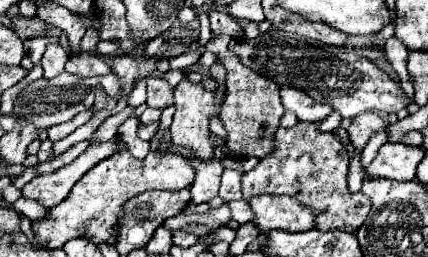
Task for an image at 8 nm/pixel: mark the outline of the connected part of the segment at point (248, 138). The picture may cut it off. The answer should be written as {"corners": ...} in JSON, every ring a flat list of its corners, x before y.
{"corners":[[217,35,205,45,207,51,213,51,219,55,217,61,223,63,227,69,227,81,225,81,227,91,225,91,223,111,221,111,221,121,229,133,227,145,229,145,233,157,239,157,239,159,261,157,263,159,263,155,269,155,271,147,275,145,273,137,275,137,275,131,279,127,281,115,285,113,285,107,279,99,281,87,277,83,271,83,271,79,257,75,255,71,245,67,239,61,239,57,233,51,229,51,227,43,229,43,227,35]]}

